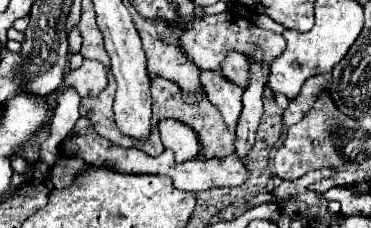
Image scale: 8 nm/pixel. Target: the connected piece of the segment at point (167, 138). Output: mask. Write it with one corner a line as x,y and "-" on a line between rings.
163,119
159,123
159,133
161,133
161,141
165,143
165,147
177,151
177,161
189,161
195,157
197,147
199,147
197,137
185,123

